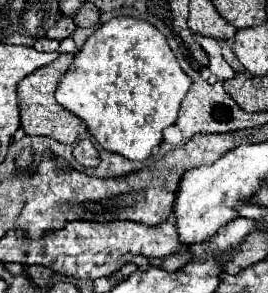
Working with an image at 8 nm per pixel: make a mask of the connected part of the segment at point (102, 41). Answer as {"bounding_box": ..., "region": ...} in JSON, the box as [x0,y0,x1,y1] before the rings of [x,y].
{"bounding_box":[55,16,191,160],"region":[[[119,16],[103,24],[87,38],[83,48],[75,54],[69,70],[59,80],[55,100],[65,110],[79,116],[105,150],[121,154],[129,160],[145,160],[151,156],[151,150],[161,144],[163,130],[175,124],[181,100],[185,98],[189,86],[191,78],[181,70],[165,36],[155,26],[131,16]]]}

